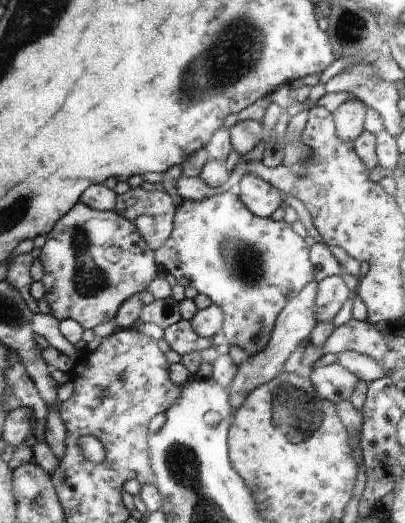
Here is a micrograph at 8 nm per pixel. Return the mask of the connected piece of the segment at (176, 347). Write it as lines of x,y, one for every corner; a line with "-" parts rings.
181,319
172,326
163,329
163,339
168,343
170,350
184,356
184,354
190,354
190,352
204,352
208,348
215,348
212,337
201,337
194,332
190,321

